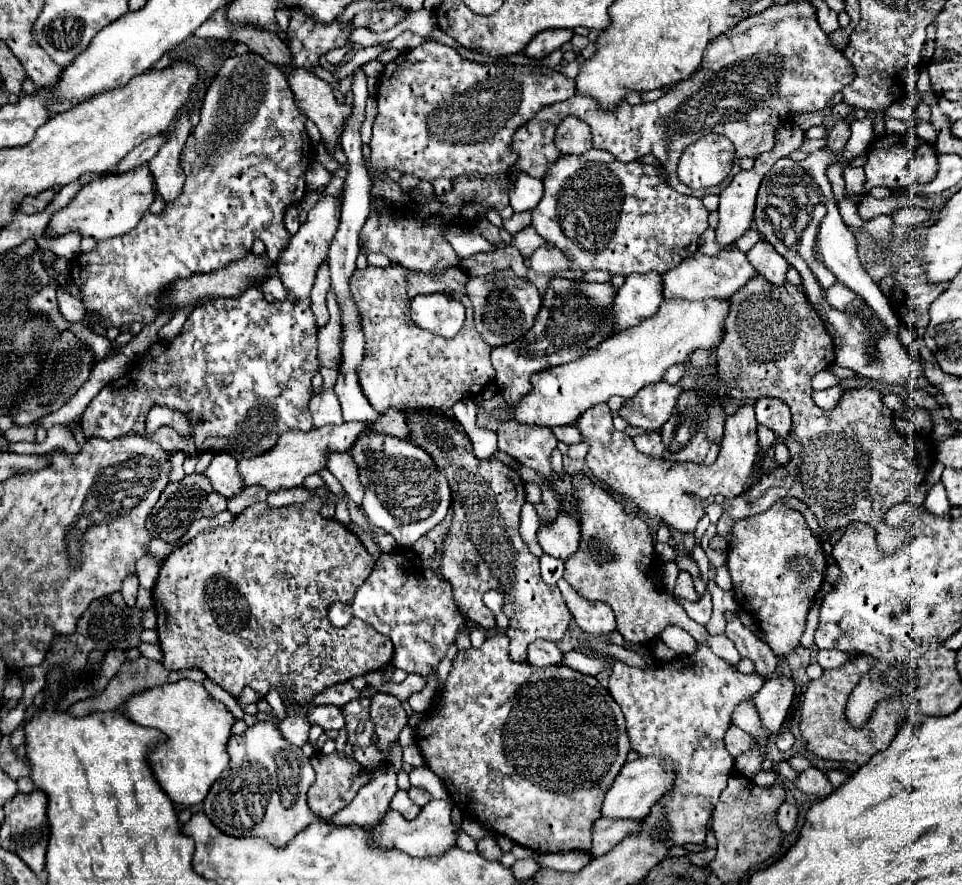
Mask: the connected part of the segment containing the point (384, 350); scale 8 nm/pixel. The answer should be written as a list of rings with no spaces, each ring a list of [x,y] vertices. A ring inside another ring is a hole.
[[[398,264],[386,268],[366,266],[352,274],[350,290],[366,336],[366,356],[358,368],[358,378],[366,398],[378,412],[386,412],[386,408],[408,410],[416,406],[446,412],[454,402],[482,394],[484,386],[494,380],[490,362],[492,348],[474,328],[472,304],[464,294],[462,274],[460,266],[454,266],[442,272],[442,276],[424,276],[424,272],[406,272],[406,268],[398,268]],[[434,292],[452,294],[466,306],[466,322],[452,340],[434,336],[410,320],[410,300],[418,294]]]

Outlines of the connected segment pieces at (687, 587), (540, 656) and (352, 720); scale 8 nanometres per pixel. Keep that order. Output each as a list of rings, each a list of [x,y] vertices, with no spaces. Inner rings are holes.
[[[680,572],[678,574],[678,580],[676,580],[676,586],[674,586],[674,598],[680,598],[680,600],[690,600],[690,602],[698,602],[702,596],[696,594],[696,588],[692,584],[692,578],[688,572]]]
[[[536,640],[528,648],[528,664],[532,666],[556,666],[562,660],[562,650],[548,640]]]
[[[356,698],[348,702],[342,708],[342,716],[346,720],[346,732],[348,732],[348,744],[352,748],[370,746],[372,742],[372,722],[368,720],[370,714],[370,700],[368,698]]]

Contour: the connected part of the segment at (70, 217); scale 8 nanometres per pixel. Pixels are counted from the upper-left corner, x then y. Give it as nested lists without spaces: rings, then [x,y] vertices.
[[[142,164],[124,174],[104,174],[98,180],[84,184],[80,192],[72,198],[72,202],[50,218],[48,232],[50,236],[60,236],[72,230],[78,230],[82,236],[92,238],[120,236],[138,224],[154,198],[154,174],[150,172],[148,164]]]

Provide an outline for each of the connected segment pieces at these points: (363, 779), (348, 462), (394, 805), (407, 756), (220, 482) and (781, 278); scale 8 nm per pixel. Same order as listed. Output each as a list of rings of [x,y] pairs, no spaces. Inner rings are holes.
[[[336,752],[330,756],[314,754],[310,758],[310,764],[316,770],[316,782],[308,790],[308,806],[320,818],[332,818],[338,810],[348,806],[360,790],[360,786],[364,786],[370,780],[370,772],[364,766],[360,766],[352,756],[340,758]]]
[[[326,452],[326,468],[340,480],[348,496],[360,506],[362,502],[362,484],[358,482],[358,468],[348,452]]]
[[[398,790],[398,792],[394,794],[394,798],[392,798],[392,802],[390,802],[390,808],[396,810],[396,812],[400,812],[406,820],[412,820],[412,818],[418,816],[418,812],[420,812],[420,806],[412,804],[410,798],[408,798],[408,794],[406,794],[404,790]]]
[[[415,745],[403,749],[402,761],[413,767],[424,766],[424,759],[422,758],[420,749]]]
[[[214,452],[210,466],[202,474],[222,496],[234,496],[242,490],[242,480],[236,470],[236,460],[228,452]]]
[[[760,240],[750,252],[748,252],[750,262],[754,264],[756,272],[764,276],[770,284],[774,286],[784,286],[786,284],[786,270],[788,262],[774,250],[766,240]]]

